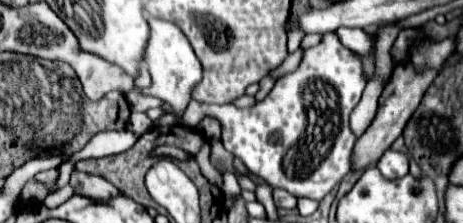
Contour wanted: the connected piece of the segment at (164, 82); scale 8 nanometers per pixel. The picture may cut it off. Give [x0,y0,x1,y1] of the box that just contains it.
[145,18,201,120]

